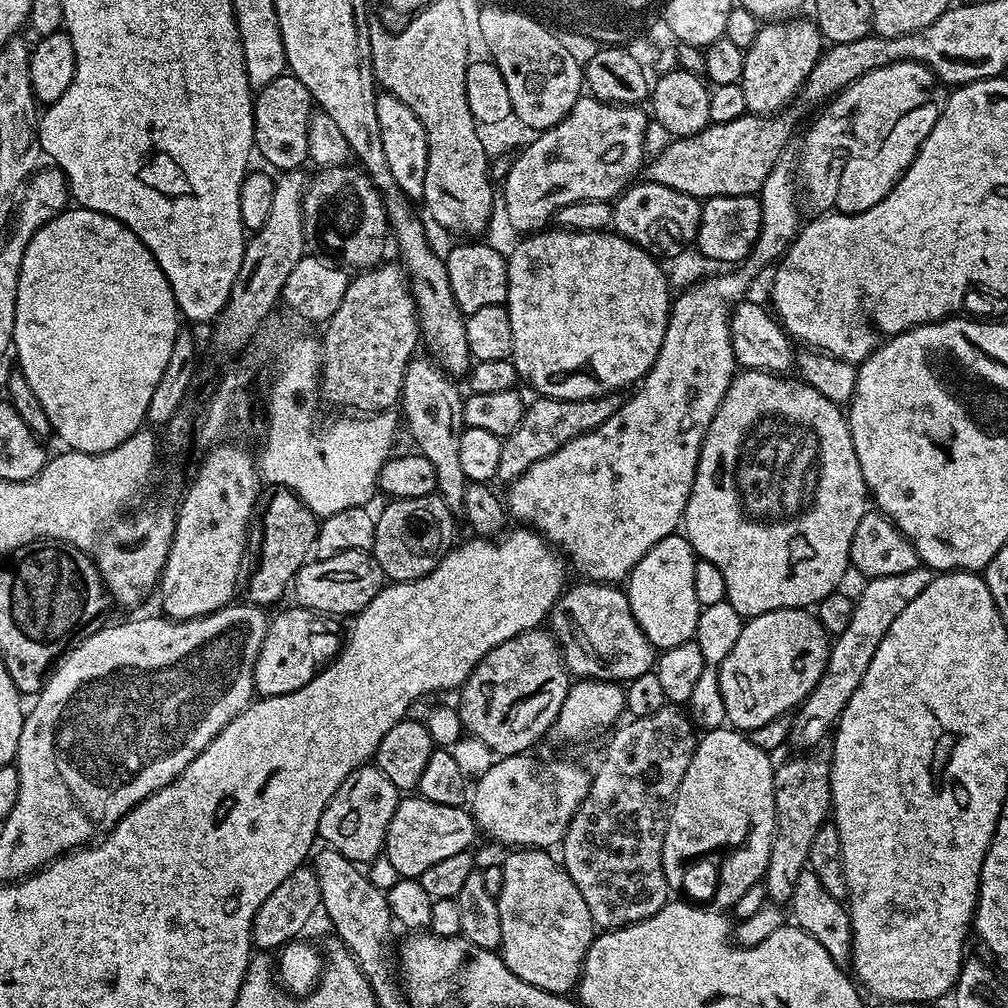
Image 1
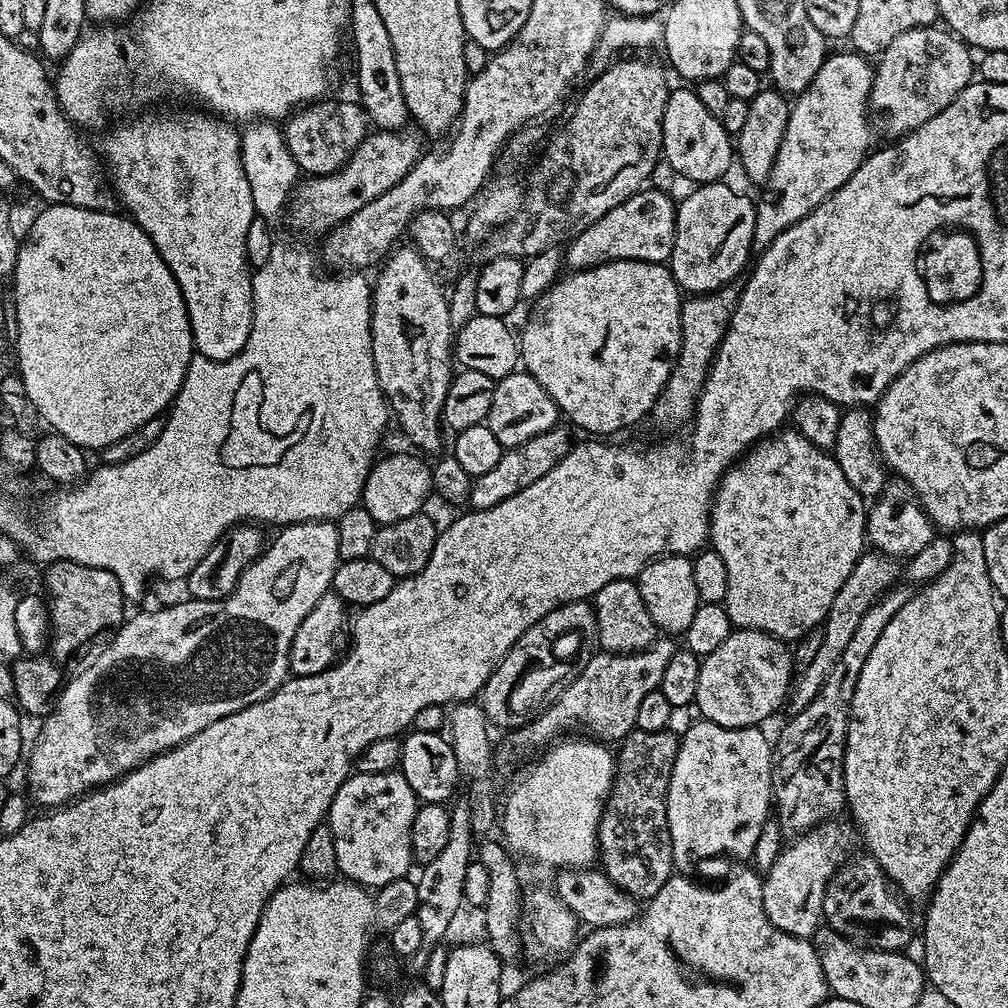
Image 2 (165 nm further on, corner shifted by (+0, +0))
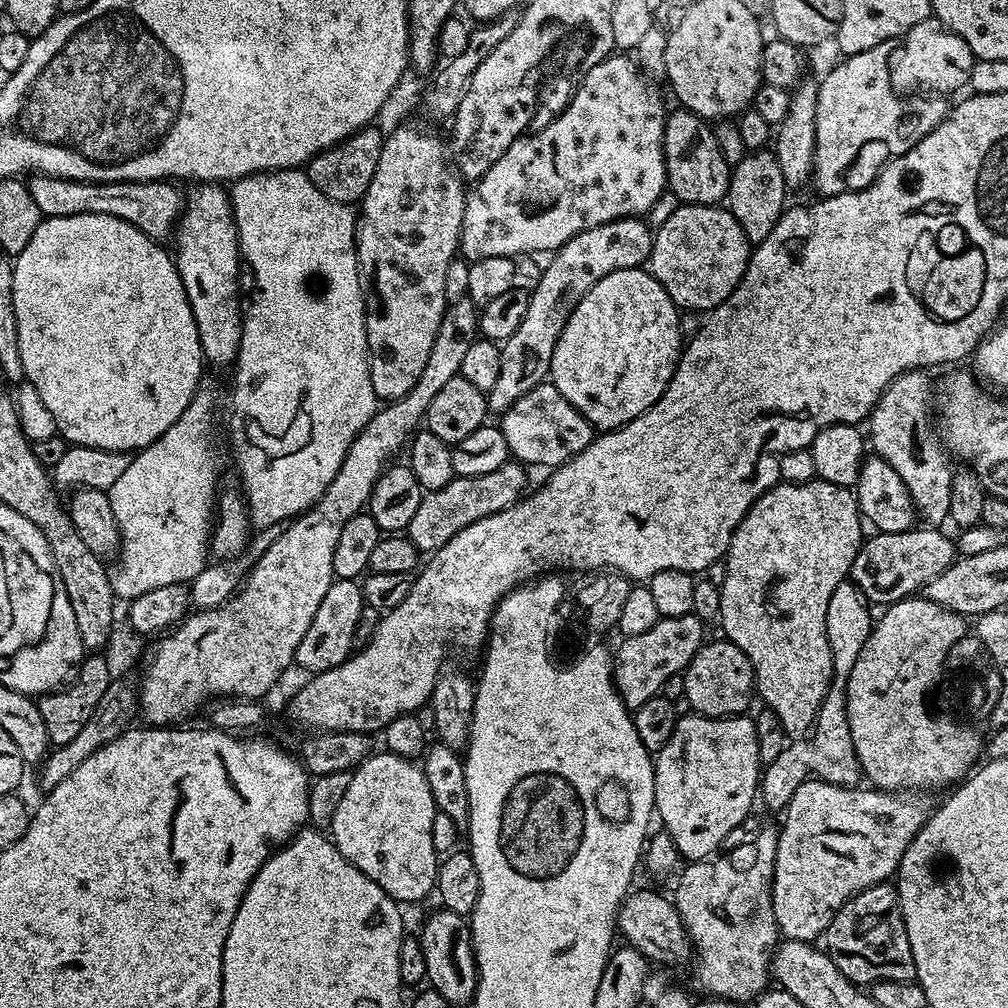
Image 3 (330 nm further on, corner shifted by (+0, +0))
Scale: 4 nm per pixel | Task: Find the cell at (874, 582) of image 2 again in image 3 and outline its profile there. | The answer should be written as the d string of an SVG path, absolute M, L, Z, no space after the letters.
M918 526L910 531L892 531L892 532L879 532L872 535L873 537L868 539L868 537L861 543L858 554L855 555L854 562L851 564L851 570L849 572L849 579L857 585L859 590L863 592L867 601L873 605L880 604L879 606L887 606L891 603L896 603L899 600L907 599L912 595L915 595L918 591L923 589L923 586L930 578L937 577L942 571L949 568L953 561L957 557L957 551L955 548L955 541L949 536L949 538L942 532L943 529L934 526Z

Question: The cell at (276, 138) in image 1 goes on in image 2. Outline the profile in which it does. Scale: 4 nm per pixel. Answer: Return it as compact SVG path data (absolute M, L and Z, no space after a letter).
M325 98L287 117L283 125L284 142L301 173L309 177L334 174L352 159L352 153L367 138L370 131L368 113L359 102Z

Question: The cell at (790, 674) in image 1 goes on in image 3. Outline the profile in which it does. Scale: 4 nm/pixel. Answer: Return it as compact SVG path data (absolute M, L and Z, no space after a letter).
M719 638L713 644L704 642L684 668L685 690L683 699L693 713L702 716L735 716L743 713L748 699L754 696L752 667L738 646L726 638Z

